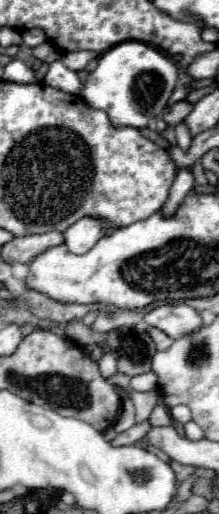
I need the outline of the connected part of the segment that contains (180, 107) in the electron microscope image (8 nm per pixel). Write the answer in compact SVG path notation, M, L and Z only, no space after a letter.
M178 101L178 103L174 103L174 105L170 105L170 107L166 107L166 111L162 113L162 119L168 123L168 125L178 125L178 123L182 123L184 121L184 117L192 111L192 103L188 103L188 101Z

